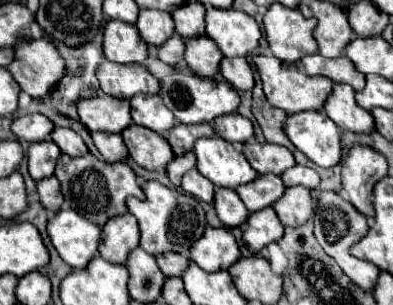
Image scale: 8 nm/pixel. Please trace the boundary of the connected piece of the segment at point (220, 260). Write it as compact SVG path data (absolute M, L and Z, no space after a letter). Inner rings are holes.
M206 228L204 236L190 250L192 262L206 272L228 270L240 260L240 248L236 238L226 228Z

